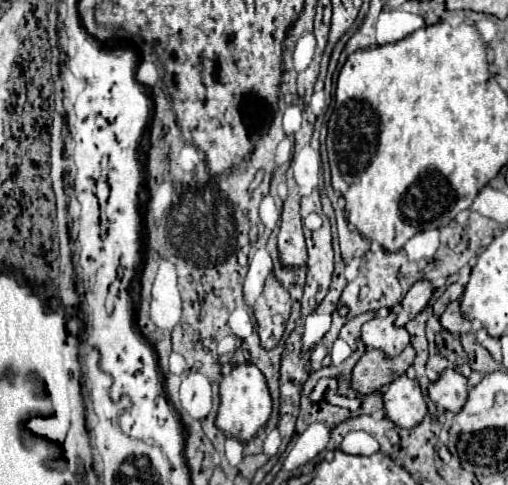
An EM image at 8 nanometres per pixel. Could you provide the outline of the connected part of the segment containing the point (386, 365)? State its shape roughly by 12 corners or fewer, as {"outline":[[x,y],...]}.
{"outline":[[413,345],[387,357],[367,349],[353,369],[353,389],[373,393],[403,375]]}

